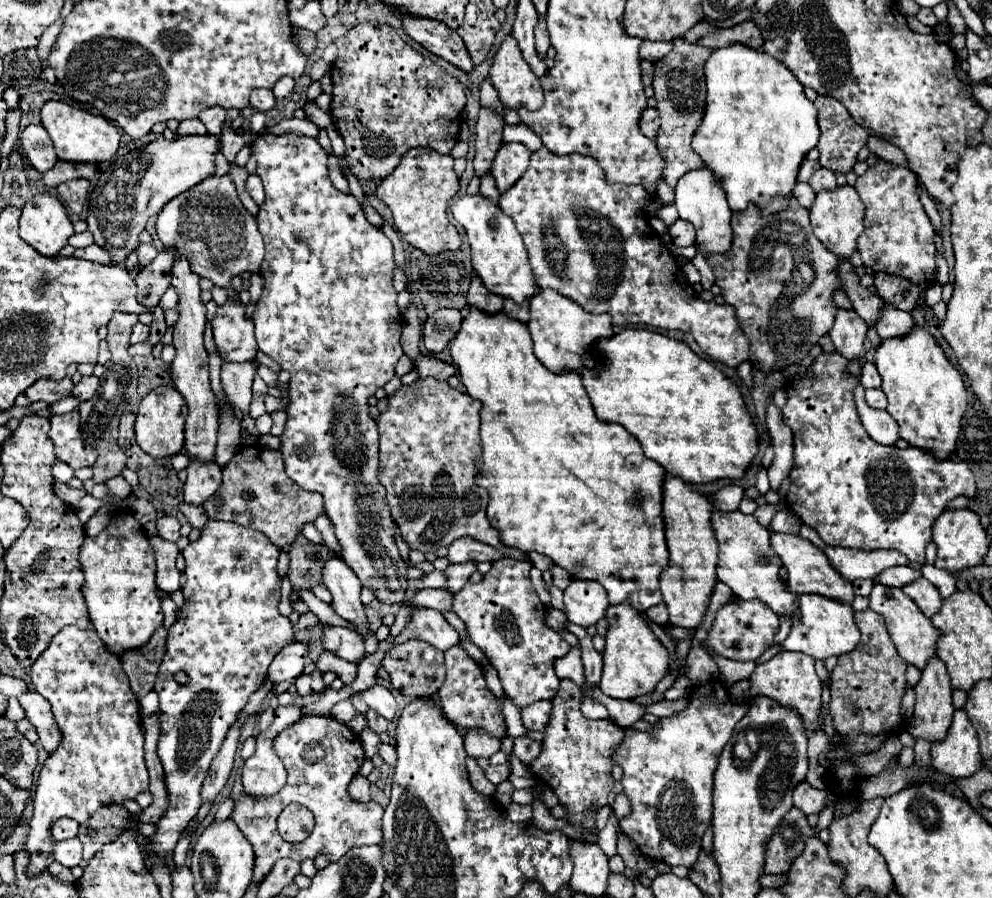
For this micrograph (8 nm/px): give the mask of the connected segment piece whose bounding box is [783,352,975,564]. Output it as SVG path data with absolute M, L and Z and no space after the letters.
M821 354L817 356L817 362L809 368L813 372L813 378L803 378L797 382L789 382L787 384L787 404L783 406L783 418L785 424L793 430L795 436L795 452L793 452L793 468L789 474L791 486L787 492L787 502L789 508L801 518L801 522L813 530L817 530L817 534L823 538L825 544L829 546L841 546L841 548L855 548L855 550L899 550L901 554L905 554L911 562L919 562L925 564L925 546L931 542L931 524L933 520L937 520L937 516L945 510L947 502L951 502L957 496L967 496L973 498L975 496L975 476L969 468L969 464L957 460L957 458L947 458L947 460L937 460L933 458L929 452L923 452L919 448L897 448L897 446L881 446L877 442L873 442L865 428L861 426L857 408L855 408L855 400L853 400L853 388L859 384L859 380L851 374L847 374L847 360L841 354Z

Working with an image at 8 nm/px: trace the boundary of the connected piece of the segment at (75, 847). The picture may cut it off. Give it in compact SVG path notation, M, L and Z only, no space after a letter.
M71 838L71 840L61 840L55 844L55 860L67 868L73 868L81 862L81 854L83 854L83 844L79 842L79 838Z

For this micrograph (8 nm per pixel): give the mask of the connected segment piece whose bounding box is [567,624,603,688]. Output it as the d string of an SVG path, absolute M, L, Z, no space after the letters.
M567 624L567 630L571 634L577 636L579 646L583 650L583 668L585 668L585 684L587 688L595 688L599 684L599 676L601 676L601 668L603 668L603 658L599 652L595 652L591 636L587 634L587 630L583 626L575 626L575 624Z

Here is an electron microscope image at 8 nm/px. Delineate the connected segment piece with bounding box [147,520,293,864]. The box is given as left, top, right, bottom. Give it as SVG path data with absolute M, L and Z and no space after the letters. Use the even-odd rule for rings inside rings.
M209 520L207 528L201 532L201 538L197 542L189 542L189 546L183 550L183 556L185 556L185 576L187 576L187 584L185 588L181 590L183 596L185 596L185 606L181 608L179 612L179 618L177 622L169 628L169 634L167 634L167 644L165 644L165 656L161 660L161 666L159 666L159 674L157 674L157 682L155 682L155 692L159 694L159 728L161 728L161 734L159 734L159 742L157 742L157 756L163 764L163 772L165 772L165 784L167 784L167 798L169 798L169 808L167 812L163 814L163 818L155 824L155 834L153 838L149 838L149 844L147 844L147 852L149 852L149 862L151 858L159 858L163 864L169 864L169 860L173 858L173 850L175 850L175 844L177 840L181 838L183 830L189 826L189 822L195 818L197 810L201 808L203 800L201 800L201 786L203 786L203 780L207 776L207 770L211 766L211 760L215 758L215 754L219 752L223 740L225 740L225 734L229 730L229 726L235 722L235 718L239 716L239 712L245 708L249 696L263 684L265 676L267 676L267 668L271 664L271 660L281 652L281 648L285 648L287 644L293 642L293 624L289 622L289 618L281 616L277 606L279 606L279 574L277 574L277 558L279 558L279 548L275 548L267 536L263 536L263 532L259 530L251 530L251 528L241 528L239 524L229 524L229 522L217 522L217 520ZM177 670L185 670L187 676L189 676L189 684L187 686L179 686L173 678L173 674Z

